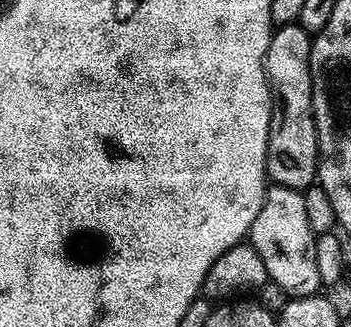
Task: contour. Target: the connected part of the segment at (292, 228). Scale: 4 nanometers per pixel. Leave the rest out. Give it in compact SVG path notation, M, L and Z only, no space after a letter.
M272 184L265 191L262 210L258 210L258 218L254 218L246 240L265 263L269 281L282 286L282 290L288 293L289 297L294 297L314 296L321 291L316 238L317 233L312 231L310 222L306 218L303 191L299 188Z

